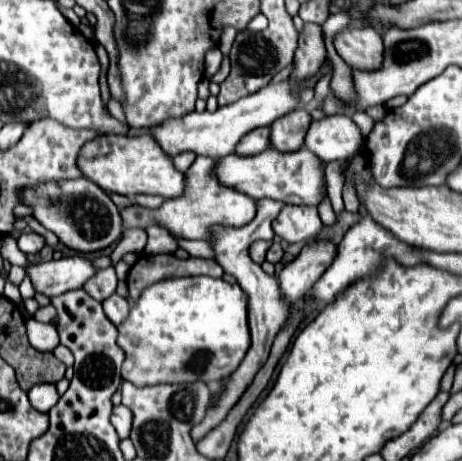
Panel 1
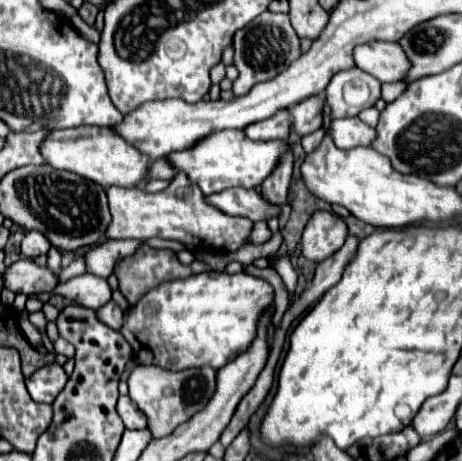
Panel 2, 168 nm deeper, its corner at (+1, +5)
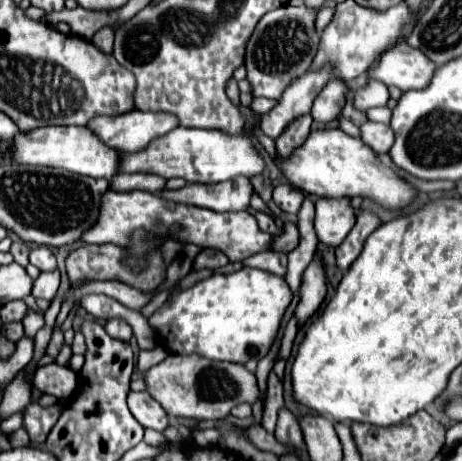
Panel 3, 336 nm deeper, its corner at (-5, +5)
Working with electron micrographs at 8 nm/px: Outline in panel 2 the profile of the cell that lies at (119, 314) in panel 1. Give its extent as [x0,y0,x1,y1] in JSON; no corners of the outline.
[97,301,125,331]

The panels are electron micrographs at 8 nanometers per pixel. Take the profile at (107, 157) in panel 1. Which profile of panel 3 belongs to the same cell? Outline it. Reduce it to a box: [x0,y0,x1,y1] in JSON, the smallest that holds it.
[13,127,121,181]

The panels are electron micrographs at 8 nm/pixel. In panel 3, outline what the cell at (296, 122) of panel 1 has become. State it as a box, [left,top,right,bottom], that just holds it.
[311,79,347,123]

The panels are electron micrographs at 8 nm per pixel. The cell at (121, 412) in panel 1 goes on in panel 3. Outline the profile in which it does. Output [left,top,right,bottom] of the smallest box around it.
[127,391,169,431]

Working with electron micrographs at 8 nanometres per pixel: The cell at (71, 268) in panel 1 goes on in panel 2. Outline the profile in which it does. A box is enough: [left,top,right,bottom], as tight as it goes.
[3,259,57,295]

